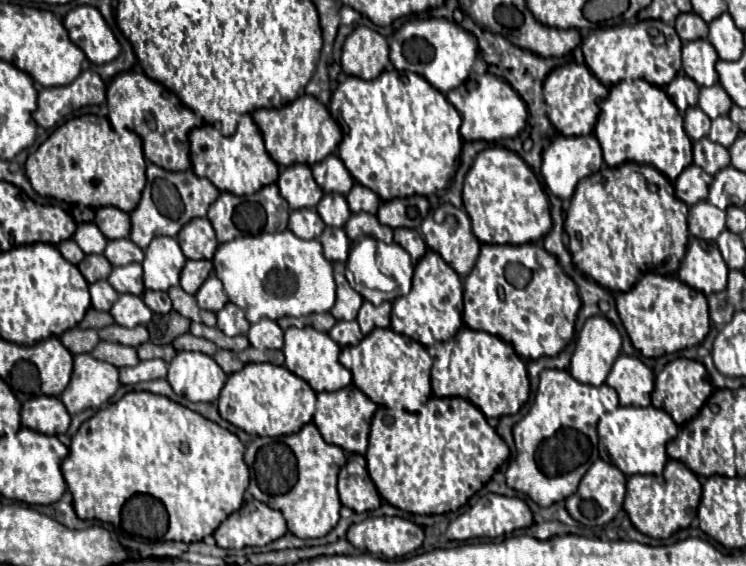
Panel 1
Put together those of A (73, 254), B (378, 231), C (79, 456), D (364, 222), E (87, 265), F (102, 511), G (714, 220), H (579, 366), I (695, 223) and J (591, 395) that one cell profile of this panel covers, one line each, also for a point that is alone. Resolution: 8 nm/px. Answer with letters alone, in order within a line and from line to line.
A
B D
C F
E
G I
H
J

